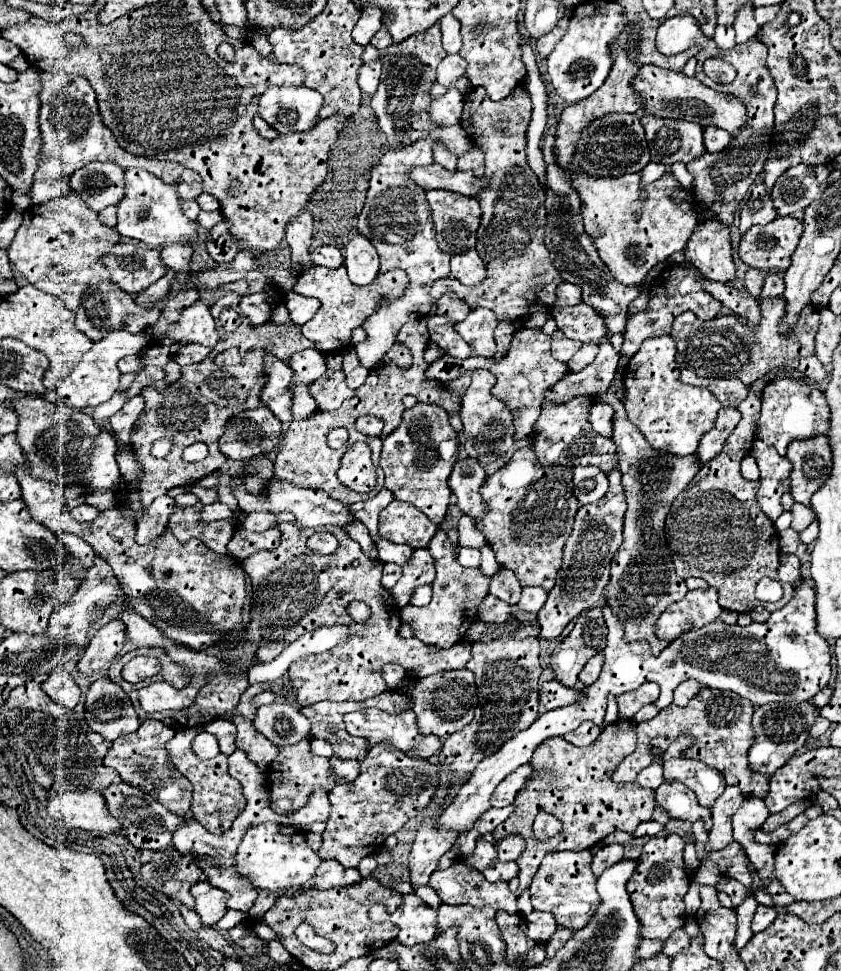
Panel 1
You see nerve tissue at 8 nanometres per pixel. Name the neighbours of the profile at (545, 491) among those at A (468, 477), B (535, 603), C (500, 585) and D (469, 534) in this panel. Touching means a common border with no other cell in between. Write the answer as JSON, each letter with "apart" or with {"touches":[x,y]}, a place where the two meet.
{"A":{"touches":[483,501]},"B":{"touches":[536,585]},"C":{"touches":[513,573]},"D":{"touches":[482,532]}}

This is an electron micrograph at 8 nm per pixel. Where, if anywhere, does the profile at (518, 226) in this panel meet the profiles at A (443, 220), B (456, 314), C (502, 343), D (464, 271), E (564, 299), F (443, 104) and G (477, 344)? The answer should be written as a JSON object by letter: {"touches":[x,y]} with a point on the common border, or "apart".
{"A":{"touches":[480,221]},"B":{"touches":[455,295]},"C":{"touches":[508,319]},"D":{"touches":[482,281]},"E":{"touches":[555,293]},"F":{"touches":[462,109]},"G":{"touches":[489,309]}}

